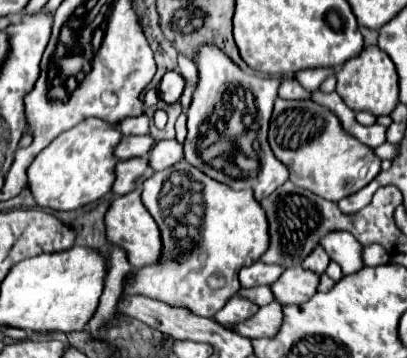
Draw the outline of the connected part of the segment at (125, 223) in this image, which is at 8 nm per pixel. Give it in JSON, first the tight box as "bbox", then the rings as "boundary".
{"bbox":[105,188,161,270],"boundary":[[[137,188],[135,192],[129,192],[125,196],[117,196],[107,214],[105,214],[105,224],[107,224],[107,238],[109,242],[115,242],[117,246],[121,246],[127,252],[127,258],[133,266],[133,270],[141,270],[145,266],[153,266],[159,264],[161,260],[161,232],[155,224],[155,220],[149,216],[147,208],[141,204],[141,190]]]}

